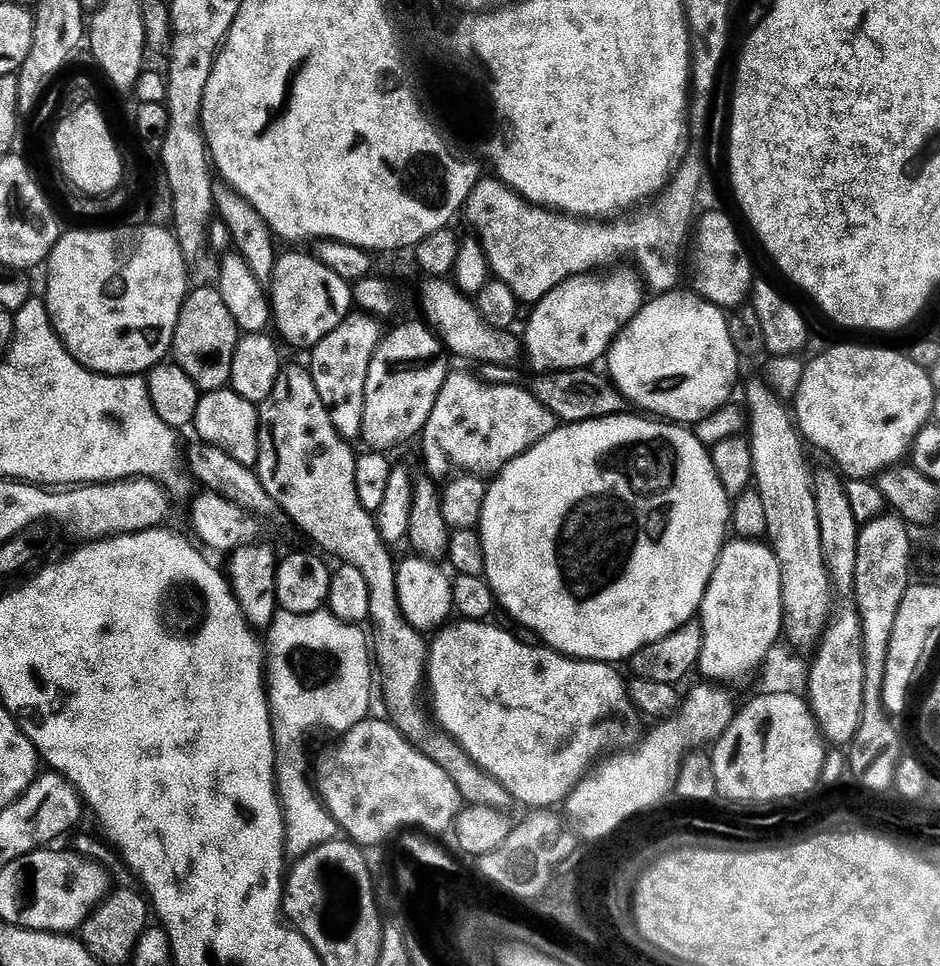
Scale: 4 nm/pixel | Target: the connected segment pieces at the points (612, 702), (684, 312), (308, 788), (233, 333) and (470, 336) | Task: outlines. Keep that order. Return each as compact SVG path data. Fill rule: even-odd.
M457 619L454 622L448 622L444 624L443 627L439 629L431 637L430 640L430 647L428 650L428 670L426 673L426 680L427 680L427 688L426 692L427 695L430 697L430 708L432 711L432 708L434 711L436 711L436 716L438 719L440 719L440 724L445 733L447 735L451 736L453 740L456 741L457 744L460 745L461 748L463 748L466 755L469 756L469 758L476 763L477 766L482 769L483 772L487 772L488 775L492 776L494 779L496 779L501 786L503 786L506 790L509 791L509 794L511 794L515 800L517 805L523 806L525 804L526 807L528 807L528 810L539 810L539 809L551 809L553 806L556 806L554 804L558 803L560 800L563 801L565 797L567 797L568 793L572 791L575 783L577 780L581 779L593 767L594 761L597 758L603 757L605 753L607 753L609 750L615 749L617 746L615 744L620 744L623 742L624 739L627 738L628 735L632 732L632 727L635 726L636 720L638 721L638 713L635 708L632 707L632 700L628 696L628 684L626 683L626 680L623 680L622 677L619 676L618 673L615 672L613 665L608 662L593 662L591 660L577 660L571 656L565 656L562 652L556 652L554 649L549 648L547 646L539 646L540 648L535 648L532 644L523 644L522 641L519 640L518 637L515 636L512 632L507 632L504 628L499 628L498 625L496 625L496 622L485 622L483 620L461 620Z
M673 290L670 292L662 292L653 295L640 310L633 320L621 329L616 340L613 341L611 348L606 355L606 363L608 362L607 375L616 385L617 391L624 396L624 399L629 405L637 404L639 411L644 414L651 414L653 417L659 418L664 422L671 422L681 426L693 426L705 419L708 415L714 414L725 404L733 399L732 391L736 388L736 371L740 368L740 356L736 353L736 344L732 341L732 328L728 325L725 309L720 308L717 304L710 303L709 300L704 300L701 296L697 296L691 290Z
M280 608L277 611L276 616L272 620L272 624L266 630L266 660L267 660L267 668L266 668L266 683L268 685L268 706L272 709L272 714L275 720L275 728L274 728L274 744L275 747L278 749L278 795L280 797L280 802L284 806L284 822L286 825L286 842L298 842L298 858L303 856L306 852L311 852L313 848L317 848L319 844L329 844L332 840L337 839L338 836L338 829L336 826L336 819L332 817L330 813L328 813L328 807L324 805L323 800L320 799L317 789L314 787L313 781L310 779L310 772L308 776L308 764L304 761L304 748L300 745L300 739L303 738L304 732L308 732L311 728L321 728L324 732L336 732L335 734L343 734L350 731L351 728L354 726L358 726L358 722L362 722L363 720L369 719L370 712L368 712L368 707L372 704L372 676L374 680L374 660L373 657L370 655L370 636L367 631L359 624L347 624L346 622L342 622L338 619L333 612L327 610L321 610L315 612L314 614L290 614L290 610L286 610L285 608Z
M193 287L178 314L178 326L174 330L170 356L201 393L217 392L232 383L234 350L241 335L240 327L236 325L234 318L230 318L230 310L226 310L226 302L222 302L219 287Z
M431 277L423 282L422 308L425 321L439 334L445 349L451 355L478 360L480 364L511 365L516 362L514 360L522 352L522 344L517 335L515 337L507 329L495 328L486 323L475 301L459 290L453 281L443 277Z

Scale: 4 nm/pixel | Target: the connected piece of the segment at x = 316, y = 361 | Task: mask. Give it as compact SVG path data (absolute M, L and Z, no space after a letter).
M353 315L345 327L330 333L321 344L311 349L309 355L308 368L331 422L341 435L354 440L360 437L362 414L365 413L366 375L369 374L370 362L382 339L380 325L381 321L373 315Z

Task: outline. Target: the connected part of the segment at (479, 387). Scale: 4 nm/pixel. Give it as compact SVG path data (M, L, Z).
M449 371L422 433L424 462L433 481L451 477L454 470L481 478L495 477L514 458L551 435L558 419L532 391L519 386L516 382L488 384L479 375Z

